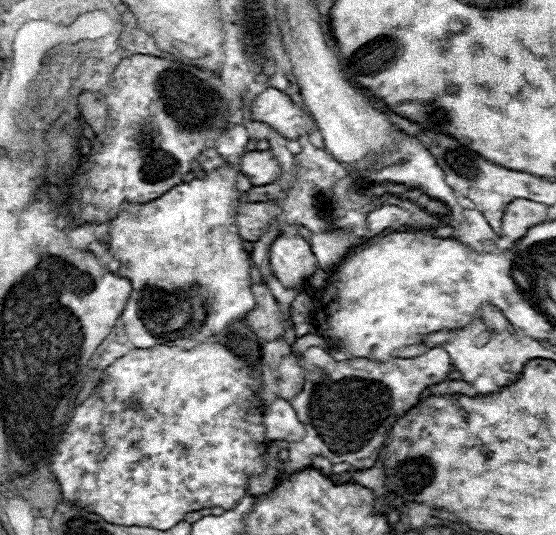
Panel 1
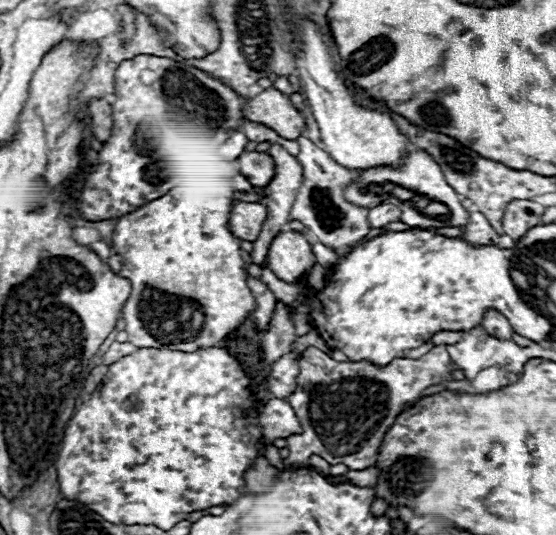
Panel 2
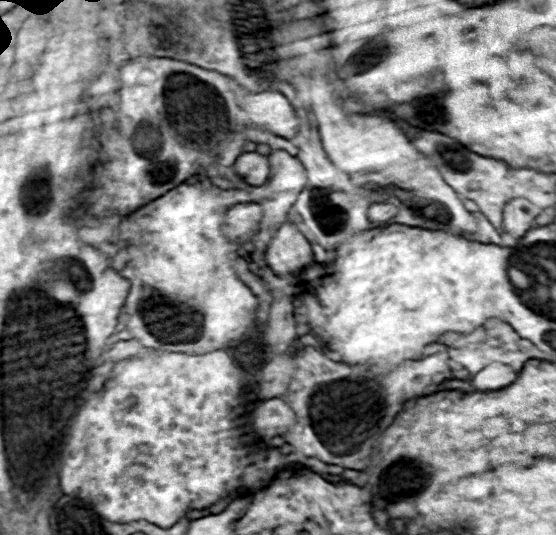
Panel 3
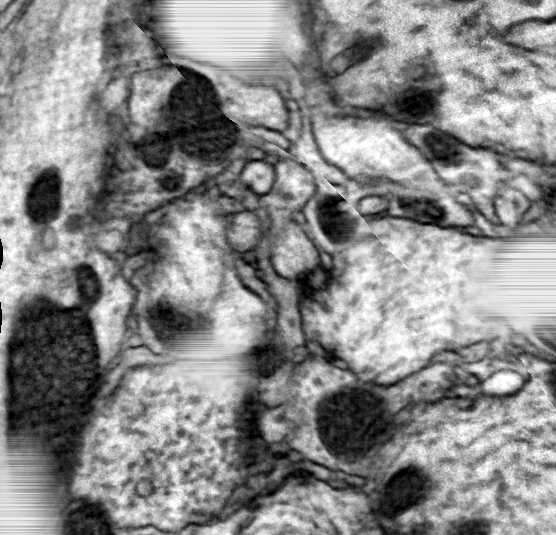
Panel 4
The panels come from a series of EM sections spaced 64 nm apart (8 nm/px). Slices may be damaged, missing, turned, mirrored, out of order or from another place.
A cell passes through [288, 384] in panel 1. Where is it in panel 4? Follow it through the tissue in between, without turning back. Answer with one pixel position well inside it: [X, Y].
[274, 389]

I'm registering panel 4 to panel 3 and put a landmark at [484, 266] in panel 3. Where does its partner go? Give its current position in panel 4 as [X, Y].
[476, 259]

